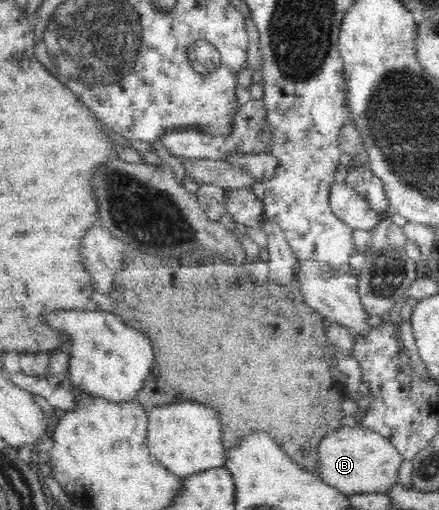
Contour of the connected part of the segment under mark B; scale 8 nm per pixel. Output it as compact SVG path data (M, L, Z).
M356 425L334 431L318 445L320 470L317 472L324 482L332 484L348 494L388 493L398 483L398 473L404 463L402 452L387 436L370 428Z

